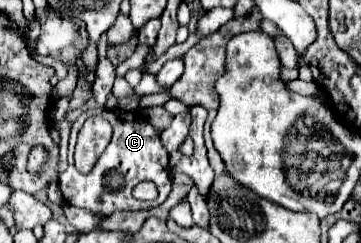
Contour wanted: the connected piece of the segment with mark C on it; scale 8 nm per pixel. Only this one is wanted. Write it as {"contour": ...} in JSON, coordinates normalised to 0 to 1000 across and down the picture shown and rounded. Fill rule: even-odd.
{"contour":[[[266,440],[266,449],[249,449],[249,465],[288,473],[288,490],[299,490],[305,514],[316,523],[316,556],[294,621],[266,663],[260,695],[249,712],[222,712],[205,679],[205,588],[211,588],[211,547],[219,547],[247,461],[230,461],[202,506],[194,543],[194,671],[188,671],[188,695],[166,712],[166,737],[161,737],[166,794],[188,827],[188,844],[227,852],[260,877],[288,877],[288,885],[305,885],[316,868],[349,868],[349,860],[382,868],[382,860],[432,852],[438,827],[388,827],[388,819],[371,819],[366,802],[366,778],[404,737],[438,761],[443,835],[454,835],[471,794],[471,687],[465,687],[465,621],[443,580],[443,547],[410,506],[410,490],[366,457],[355,465],[332,449],[299,457],[288,440]]]}

